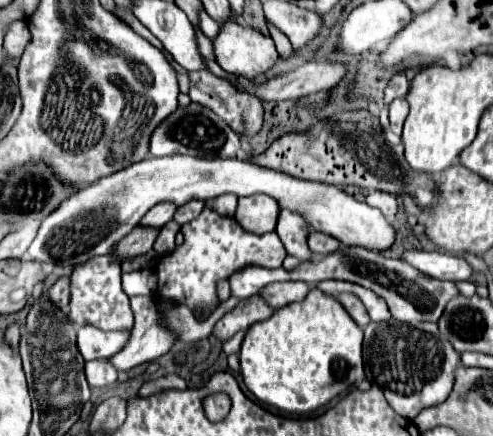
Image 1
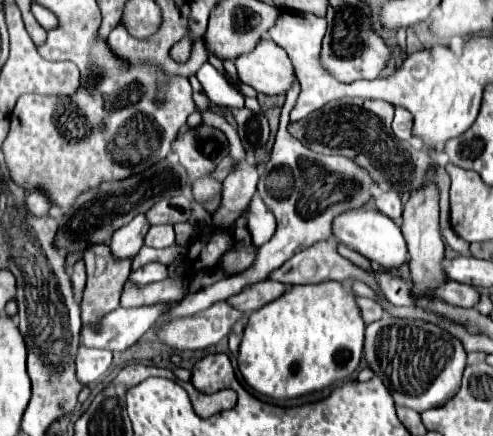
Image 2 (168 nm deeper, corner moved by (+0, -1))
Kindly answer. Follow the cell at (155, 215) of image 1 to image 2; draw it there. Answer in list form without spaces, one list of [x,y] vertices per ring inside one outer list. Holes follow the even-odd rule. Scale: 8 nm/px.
[[[137,214],[125,228],[119,228],[113,236],[113,240],[109,242],[109,248],[115,256],[115,260],[123,260],[129,258],[133,260],[137,256],[137,252],[143,246],[143,238],[145,232],[149,230],[149,224],[145,220],[145,214]]]

